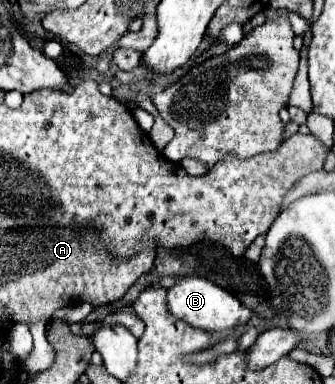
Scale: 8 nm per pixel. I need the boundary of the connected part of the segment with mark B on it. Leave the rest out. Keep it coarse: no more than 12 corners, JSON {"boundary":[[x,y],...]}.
{"boundary":[[196,275],[166,293],[174,317],[204,331],[246,323],[252,311]]}

